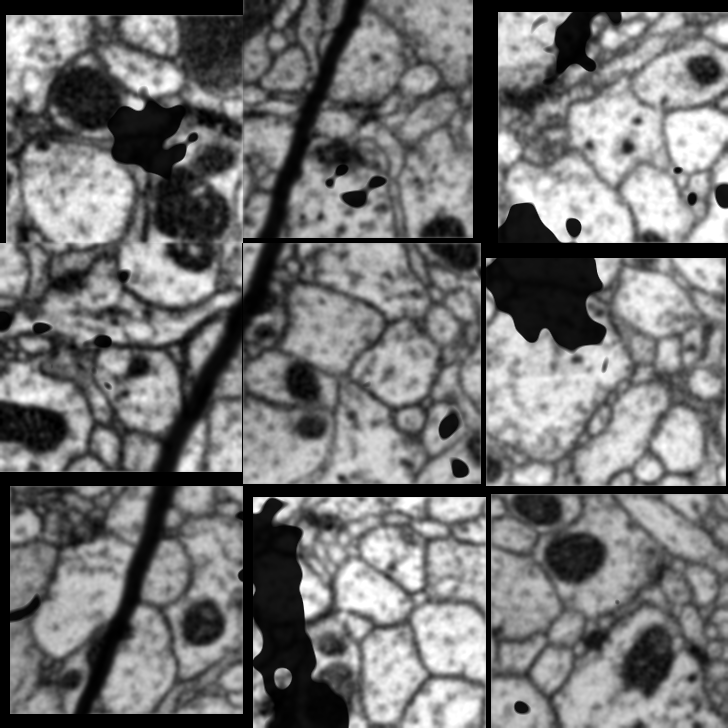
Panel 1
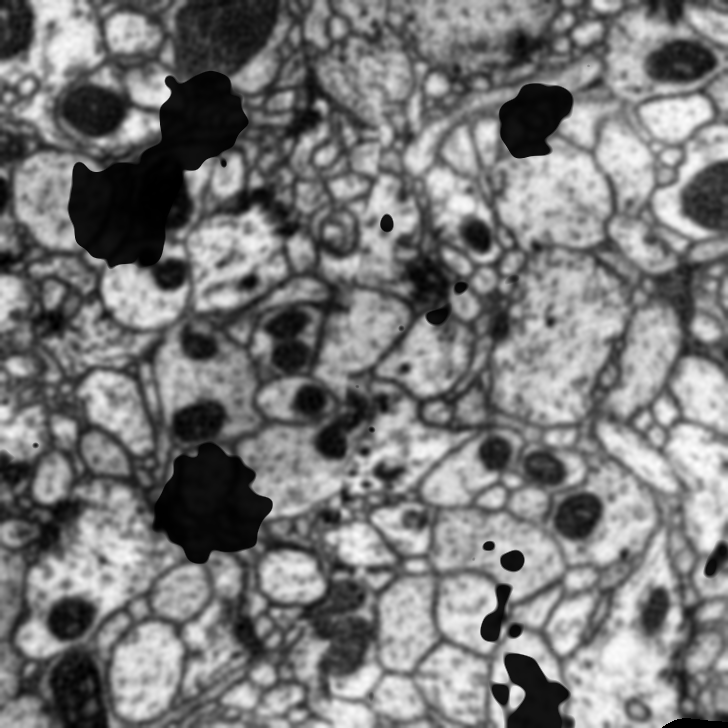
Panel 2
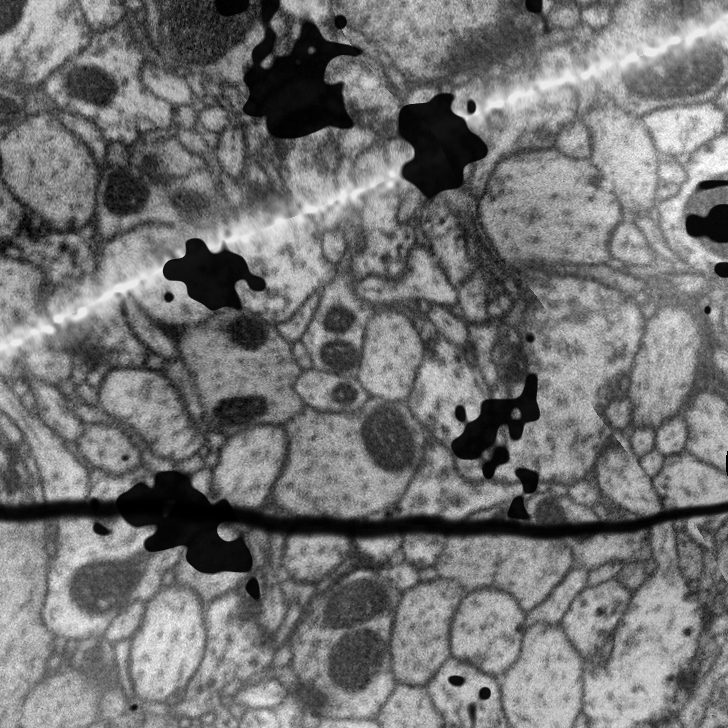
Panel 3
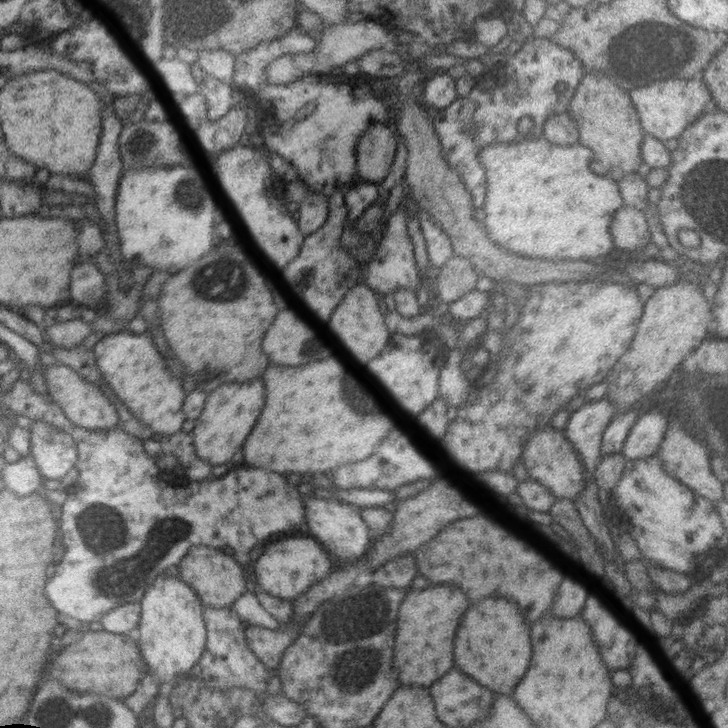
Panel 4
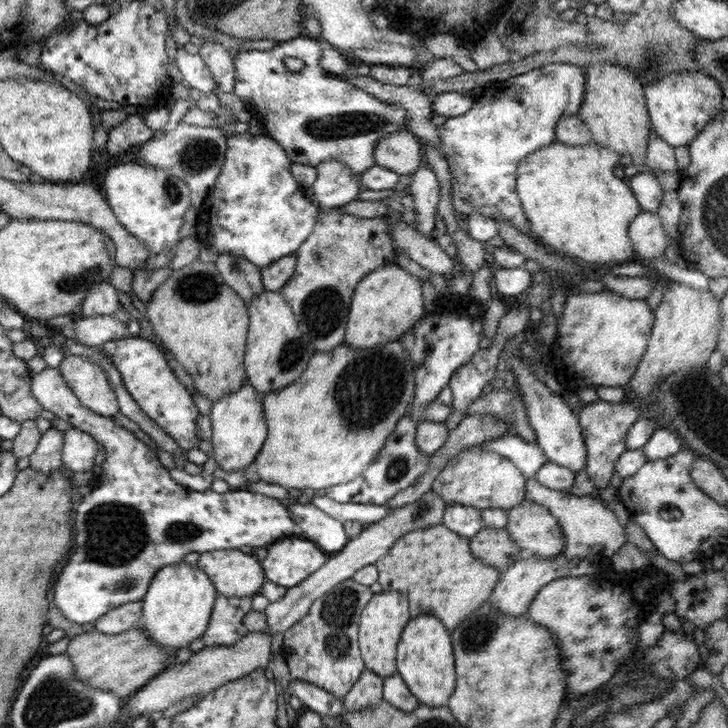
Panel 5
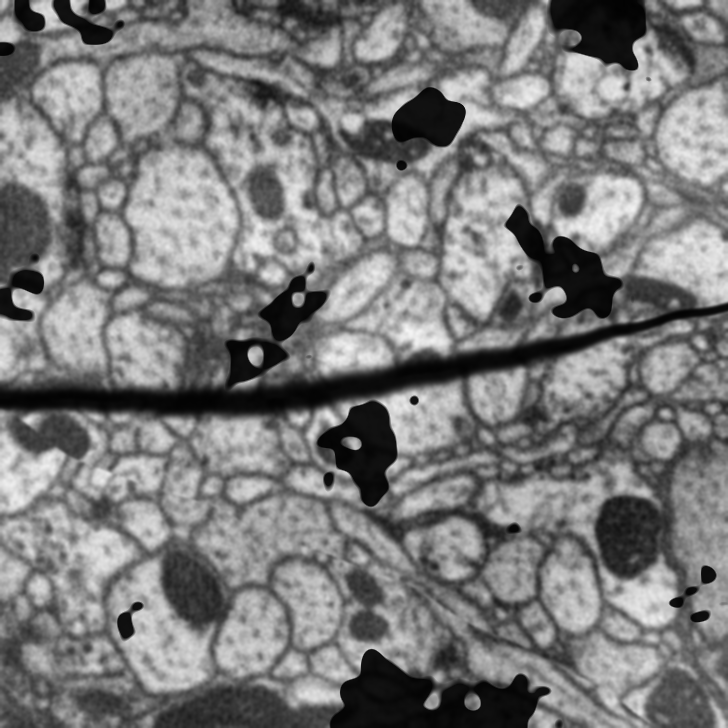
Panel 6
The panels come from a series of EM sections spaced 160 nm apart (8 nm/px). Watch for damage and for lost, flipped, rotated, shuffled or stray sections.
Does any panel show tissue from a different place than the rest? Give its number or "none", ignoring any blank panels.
none

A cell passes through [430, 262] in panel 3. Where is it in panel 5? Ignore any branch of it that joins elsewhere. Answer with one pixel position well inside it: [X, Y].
[425, 187]

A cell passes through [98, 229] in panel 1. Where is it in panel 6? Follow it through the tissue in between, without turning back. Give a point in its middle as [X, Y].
[700, 137]

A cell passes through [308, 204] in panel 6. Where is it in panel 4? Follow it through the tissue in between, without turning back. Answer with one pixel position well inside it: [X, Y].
[529, 84]

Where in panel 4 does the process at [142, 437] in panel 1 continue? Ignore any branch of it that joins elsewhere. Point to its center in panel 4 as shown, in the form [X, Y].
[84, 403]

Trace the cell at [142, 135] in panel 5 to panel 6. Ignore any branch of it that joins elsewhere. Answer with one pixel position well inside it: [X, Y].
[631, 152]

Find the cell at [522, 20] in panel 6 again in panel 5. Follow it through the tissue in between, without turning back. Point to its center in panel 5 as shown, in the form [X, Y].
[219, 59]

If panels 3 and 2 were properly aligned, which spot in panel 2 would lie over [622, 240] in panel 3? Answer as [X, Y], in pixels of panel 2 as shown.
[614, 218]

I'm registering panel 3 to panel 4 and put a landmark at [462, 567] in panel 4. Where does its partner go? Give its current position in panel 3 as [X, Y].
[466, 561]

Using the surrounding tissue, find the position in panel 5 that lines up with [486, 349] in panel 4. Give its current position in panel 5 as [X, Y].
[524, 326]

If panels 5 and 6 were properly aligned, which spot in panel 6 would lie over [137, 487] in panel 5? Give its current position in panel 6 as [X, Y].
[613, 475]

